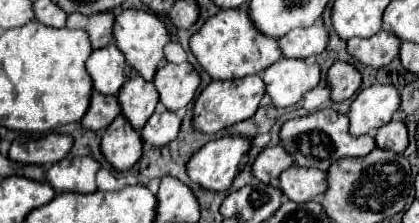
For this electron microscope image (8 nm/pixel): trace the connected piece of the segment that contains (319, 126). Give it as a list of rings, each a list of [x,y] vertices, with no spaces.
[[[322,109],[306,117],[296,117],[286,121],[282,125],[280,139],[284,141],[284,149],[294,157],[296,165],[316,167],[324,171],[328,171],[328,167],[342,157],[364,157],[376,147],[372,135],[352,137],[348,133],[348,117],[342,113],[336,113],[334,109]]]

